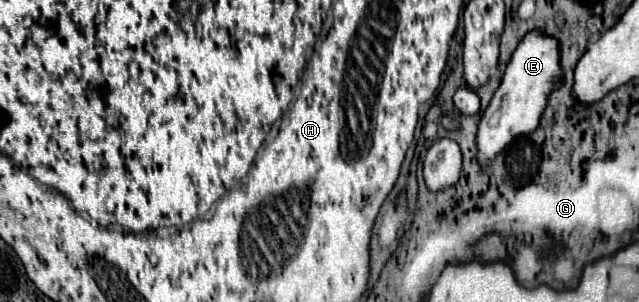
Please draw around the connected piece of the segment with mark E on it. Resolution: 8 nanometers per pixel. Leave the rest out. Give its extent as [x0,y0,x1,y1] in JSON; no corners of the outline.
[477,31,561,163]

